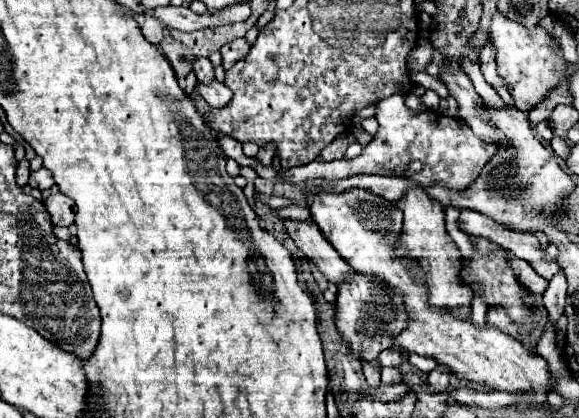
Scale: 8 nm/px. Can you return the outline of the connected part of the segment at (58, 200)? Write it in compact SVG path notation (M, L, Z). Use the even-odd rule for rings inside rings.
M53 189L53 193L43 203L47 207L47 213L51 215L53 225L69 227L73 223L73 219L75 219L75 203L69 197L65 197L57 189Z

